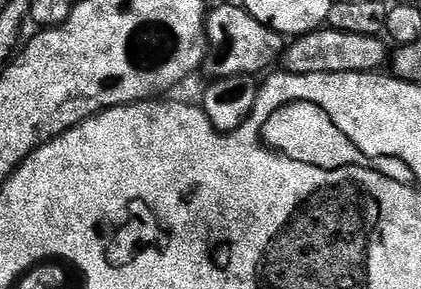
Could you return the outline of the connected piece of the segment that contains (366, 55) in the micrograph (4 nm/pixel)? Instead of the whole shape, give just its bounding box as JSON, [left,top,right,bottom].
[280,28,388,76]

